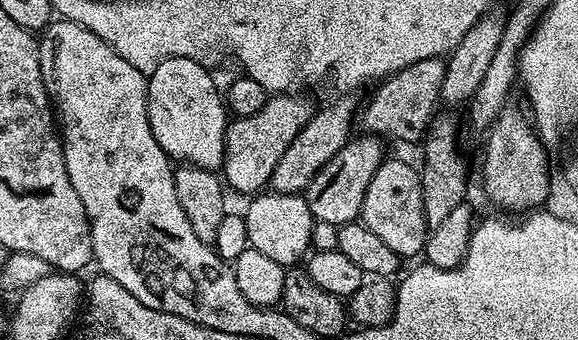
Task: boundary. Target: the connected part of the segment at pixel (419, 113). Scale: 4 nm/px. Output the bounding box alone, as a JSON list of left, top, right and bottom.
[361,56,447,140]

